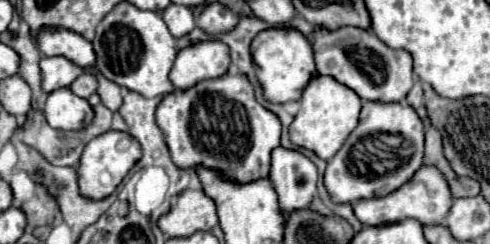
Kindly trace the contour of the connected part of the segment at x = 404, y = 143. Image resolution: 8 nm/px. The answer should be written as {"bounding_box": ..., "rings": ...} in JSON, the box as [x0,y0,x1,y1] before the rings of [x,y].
{"bounding_box":[325,102,423,202],"rings":[[[363,102],[359,126],[349,134],[341,150],[327,162],[325,188],[333,202],[385,196],[405,184],[423,166],[423,122],[413,106]]]}

